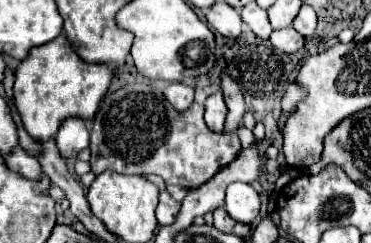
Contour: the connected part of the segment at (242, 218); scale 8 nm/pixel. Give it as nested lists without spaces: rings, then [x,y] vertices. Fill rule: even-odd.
[[[234,182],[226,190],[226,212],[244,224],[252,224],[252,220],[260,212],[260,196],[258,192],[244,182]]]

